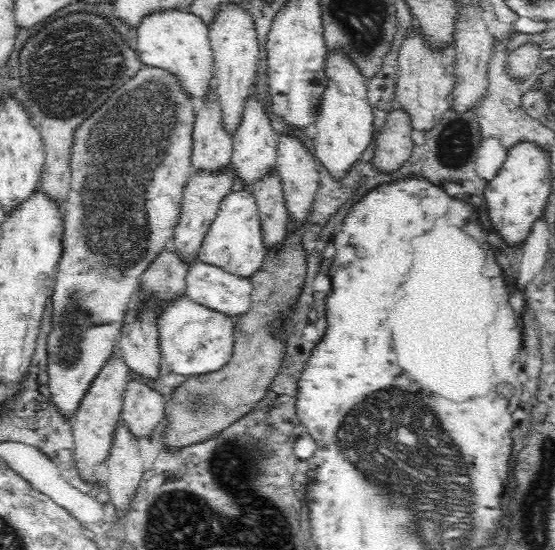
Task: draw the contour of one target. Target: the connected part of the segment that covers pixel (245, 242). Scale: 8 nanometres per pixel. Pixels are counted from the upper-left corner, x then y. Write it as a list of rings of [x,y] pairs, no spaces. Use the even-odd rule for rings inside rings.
[[[250,191],[227,193],[219,200],[217,211],[205,229],[196,256],[202,262],[216,265],[227,273],[249,277],[262,266],[269,252],[262,246],[259,226],[257,208]]]

